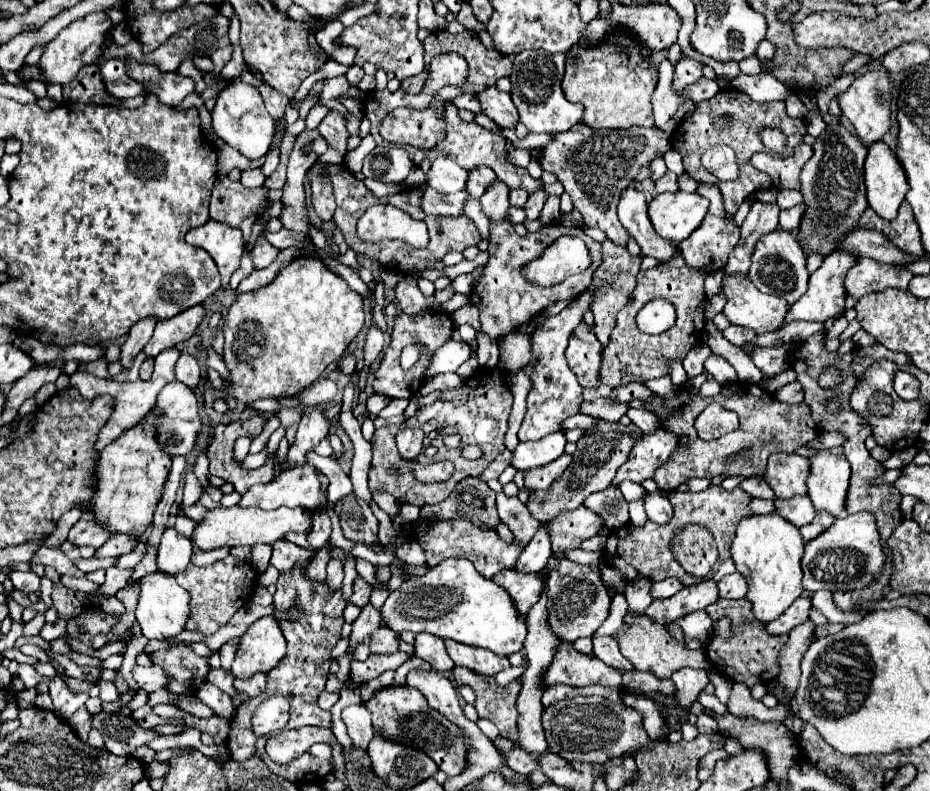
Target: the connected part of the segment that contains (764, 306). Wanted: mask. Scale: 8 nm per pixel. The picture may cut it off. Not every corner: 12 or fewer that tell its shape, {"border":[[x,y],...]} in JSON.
{"border":[[747,277],[723,279],[723,315],[757,335],[779,329],[785,299]]}

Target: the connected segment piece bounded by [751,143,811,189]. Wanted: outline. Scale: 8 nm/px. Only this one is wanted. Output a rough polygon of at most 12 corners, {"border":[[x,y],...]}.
{"border":[[811,145],[789,157],[757,153],[751,159],[777,189],[799,189]]}

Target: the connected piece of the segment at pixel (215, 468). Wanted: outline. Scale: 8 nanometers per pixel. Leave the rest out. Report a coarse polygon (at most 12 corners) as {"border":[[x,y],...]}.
{"border":[[267,417],[219,423],[207,447],[209,473],[242,495],[275,477],[275,459],[245,469],[233,455],[239,437],[259,437]]}

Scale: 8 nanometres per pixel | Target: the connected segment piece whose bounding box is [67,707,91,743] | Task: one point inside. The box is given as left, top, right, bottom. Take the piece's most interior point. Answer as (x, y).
(80, 722)

